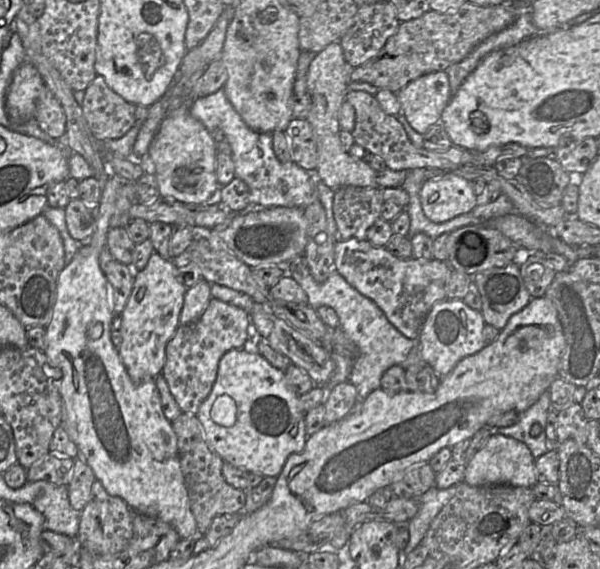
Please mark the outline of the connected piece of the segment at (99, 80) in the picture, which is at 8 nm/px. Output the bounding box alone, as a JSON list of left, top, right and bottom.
[80,75,136,140]

